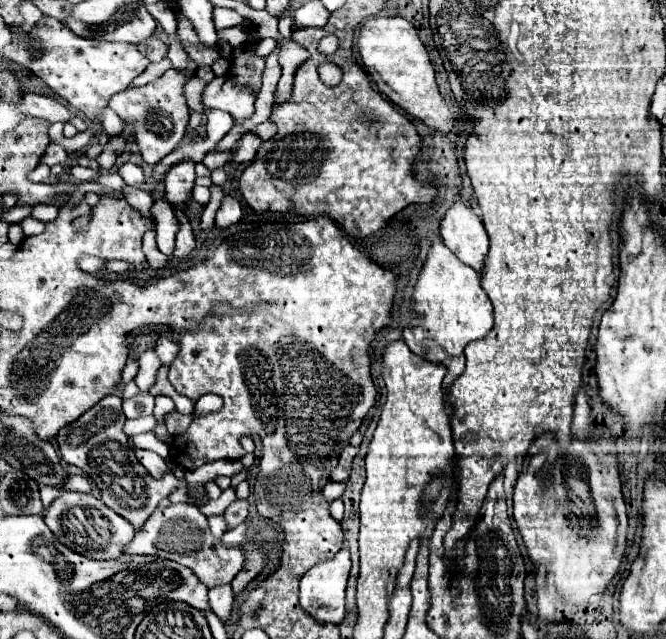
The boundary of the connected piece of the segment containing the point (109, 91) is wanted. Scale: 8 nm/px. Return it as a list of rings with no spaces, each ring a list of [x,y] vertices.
[[[43,17],[25,35],[25,39],[9,43],[5,47],[5,57],[33,71],[57,95],[67,99],[75,109],[85,113],[95,123],[97,115],[107,107],[111,95],[125,91],[129,83],[149,65],[149,59],[145,59],[145,55],[137,51],[137,45],[85,39],[51,17]]]

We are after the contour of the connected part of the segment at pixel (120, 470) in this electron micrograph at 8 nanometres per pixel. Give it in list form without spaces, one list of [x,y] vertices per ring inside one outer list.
[[[109,395],[101,399],[95,407],[83,413],[77,421],[63,427],[57,433],[57,443],[61,451],[61,459],[65,463],[81,467],[99,487],[101,501],[113,509],[117,515],[127,519],[135,531],[141,531],[143,523],[153,515],[159,501],[171,495],[179,481],[173,475],[173,465],[169,463],[169,471],[161,479],[153,479],[145,467],[135,459],[135,453],[129,445],[129,437],[123,433],[125,413],[121,409],[121,397]]]

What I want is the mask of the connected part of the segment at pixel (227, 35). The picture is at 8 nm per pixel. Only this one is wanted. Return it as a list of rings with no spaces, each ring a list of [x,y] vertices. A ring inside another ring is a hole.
[[[241,25],[225,27],[225,29],[217,29],[217,37],[219,37],[219,41],[229,43],[231,49],[237,49],[247,41],[247,31]]]

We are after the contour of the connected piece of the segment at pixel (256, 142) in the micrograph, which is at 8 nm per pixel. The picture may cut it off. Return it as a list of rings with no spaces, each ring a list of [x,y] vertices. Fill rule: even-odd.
[[[245,133],[239,141],[237,141],[237,147],[235,147],[235,153],[233,153],[233,161],[235,163],[251,163],[257,155],[261,147],[261,139],[257,135],[251,135],[251,133]]]

